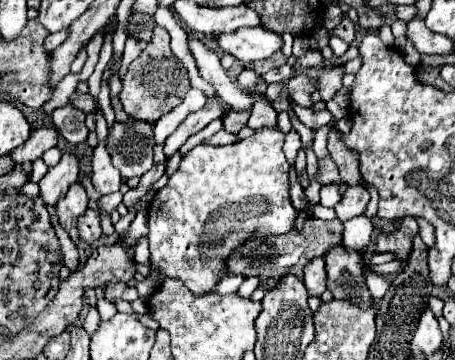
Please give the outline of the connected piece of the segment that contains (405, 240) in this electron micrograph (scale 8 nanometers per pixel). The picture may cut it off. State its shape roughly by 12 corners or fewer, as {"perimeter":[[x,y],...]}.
{"perimeter":[[415,218],[395,232],[381,232],[377,252],[393,254],[403,266],[419,232]]}

